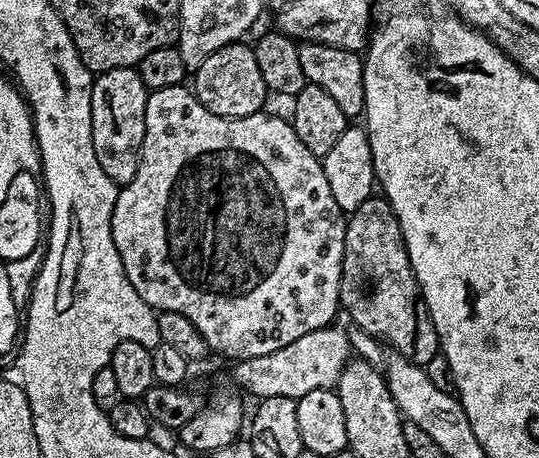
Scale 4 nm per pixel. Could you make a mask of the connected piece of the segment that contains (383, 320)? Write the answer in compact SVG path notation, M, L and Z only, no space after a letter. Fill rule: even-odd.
M371 196L360 208L349 211L338 300L344 314L346 310L364 333L384 338L412 364L425 368L440 352L438 333L422 301L396 212L385 197Z

